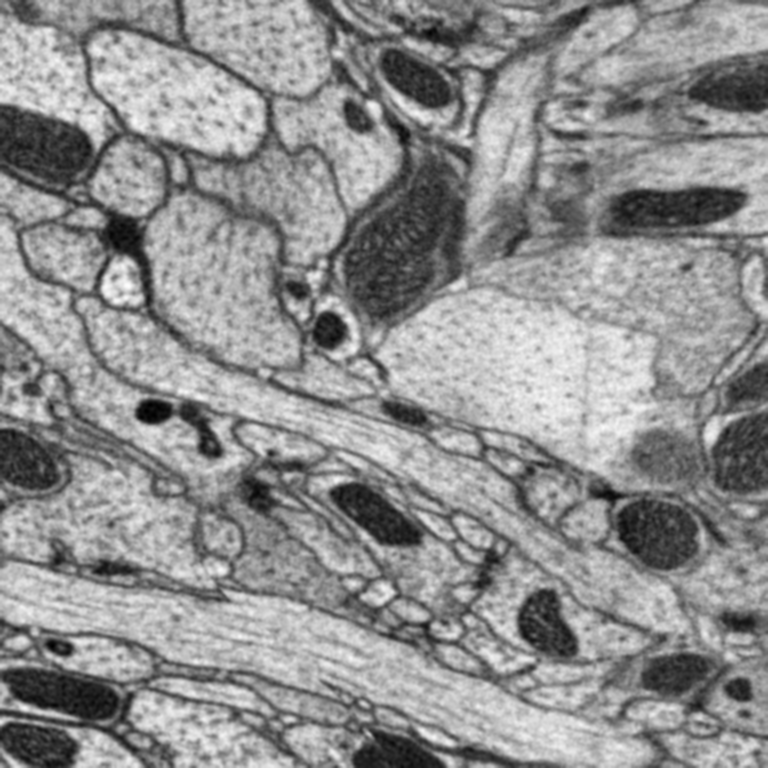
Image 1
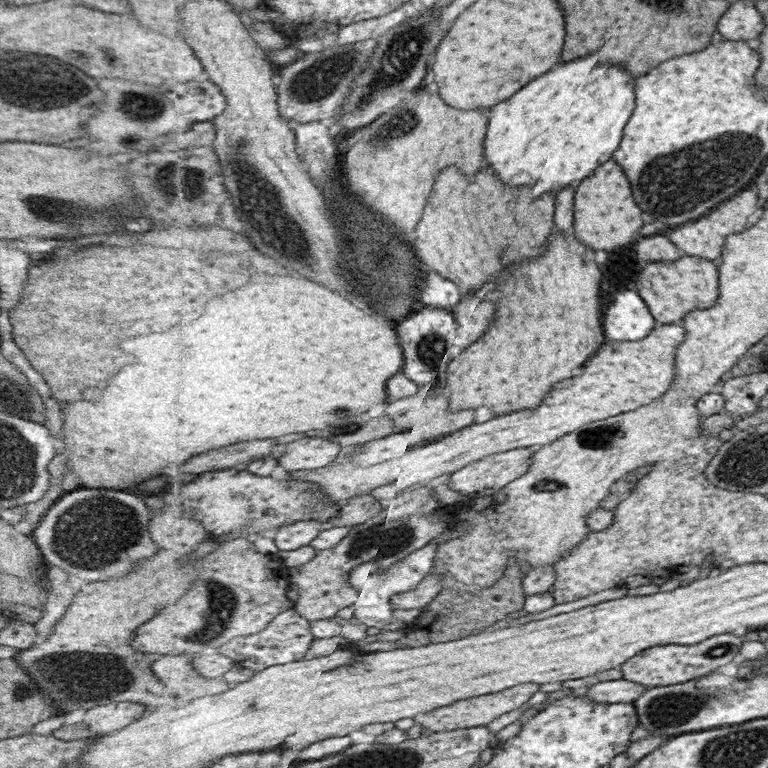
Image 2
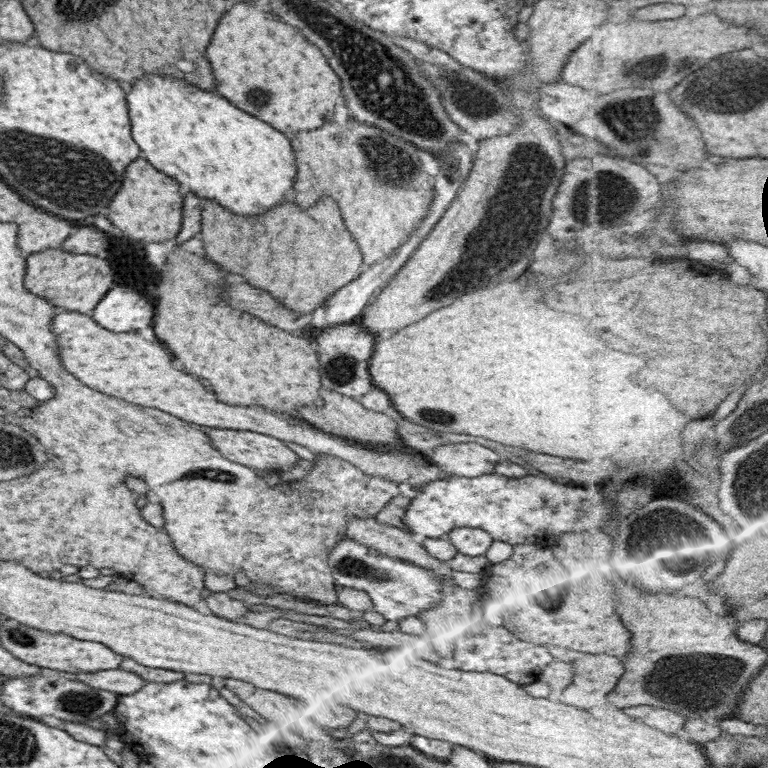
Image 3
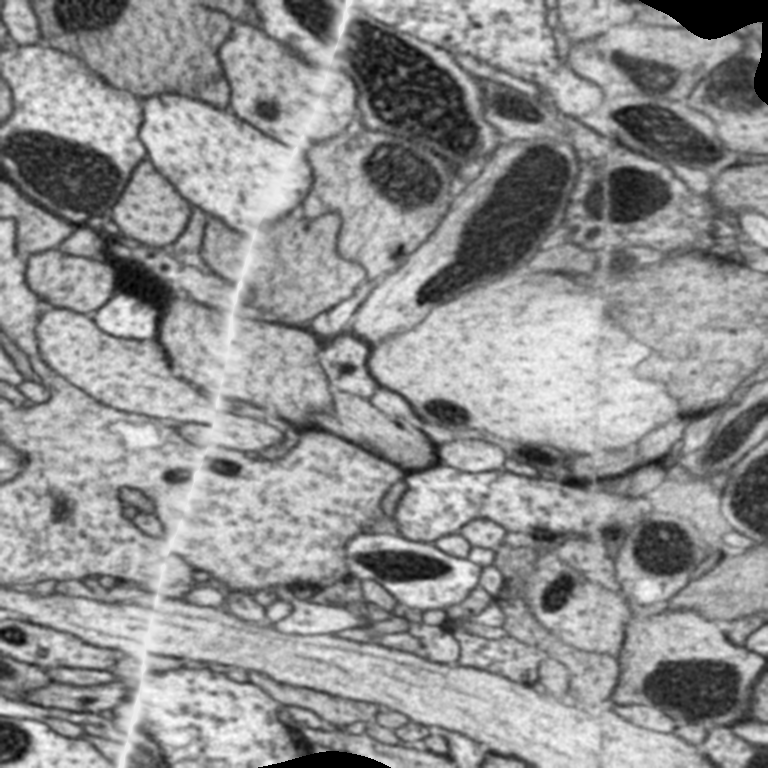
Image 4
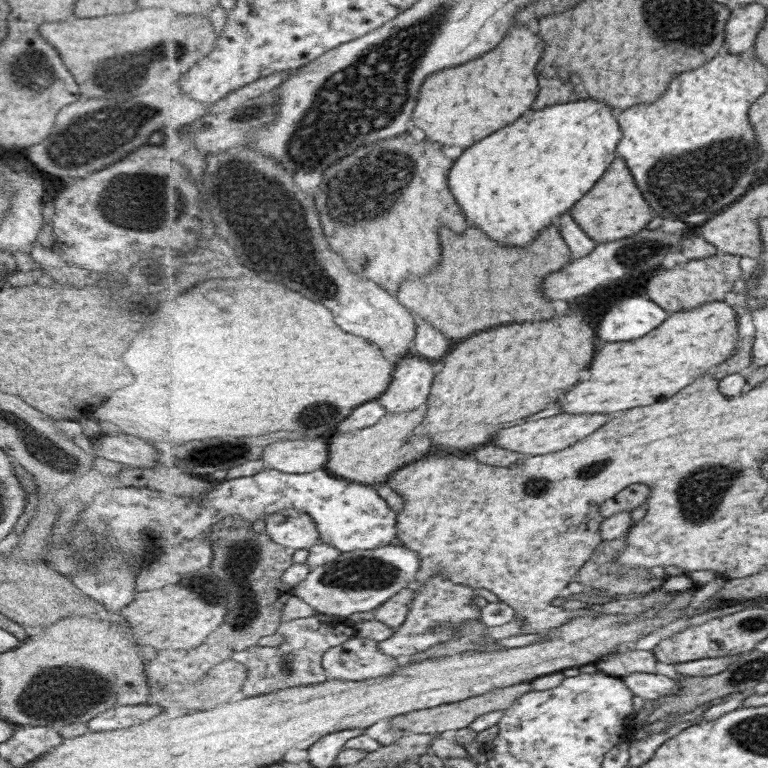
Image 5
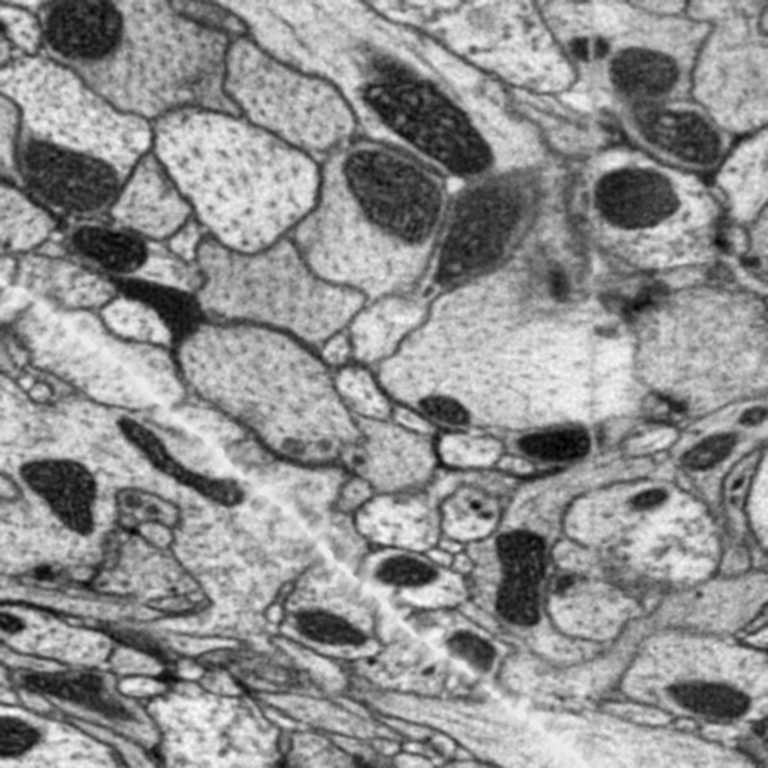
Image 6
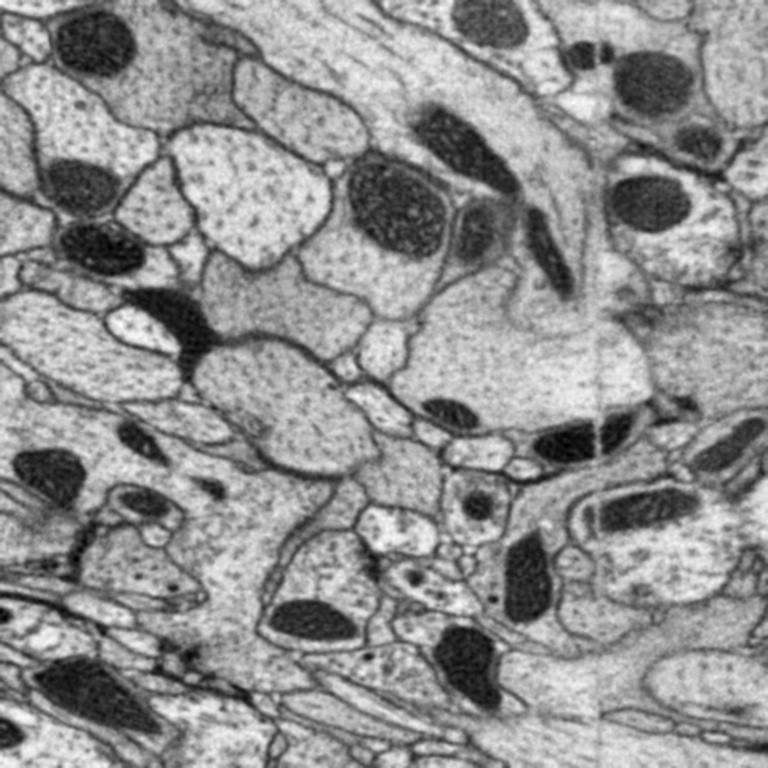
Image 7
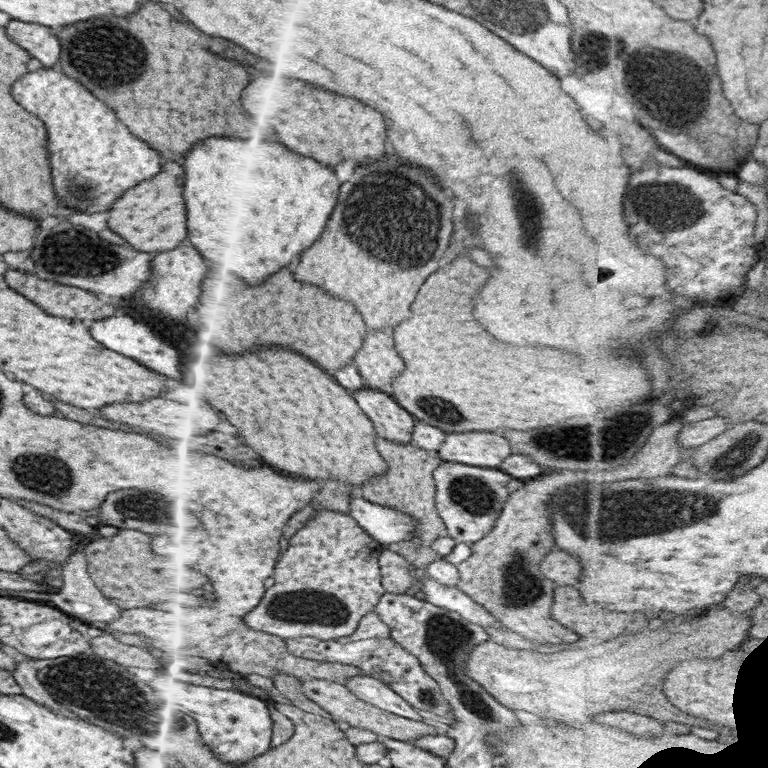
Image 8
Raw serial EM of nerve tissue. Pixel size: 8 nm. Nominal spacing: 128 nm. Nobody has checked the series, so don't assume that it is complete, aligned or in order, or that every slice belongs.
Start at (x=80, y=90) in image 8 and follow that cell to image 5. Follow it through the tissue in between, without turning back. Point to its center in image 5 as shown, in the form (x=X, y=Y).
(x=693, y=152)

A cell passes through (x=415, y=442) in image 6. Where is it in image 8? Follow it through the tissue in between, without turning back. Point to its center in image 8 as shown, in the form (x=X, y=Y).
(x=408, y=485)

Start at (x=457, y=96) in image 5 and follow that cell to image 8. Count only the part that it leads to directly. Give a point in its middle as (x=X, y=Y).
(x=316, y=123)

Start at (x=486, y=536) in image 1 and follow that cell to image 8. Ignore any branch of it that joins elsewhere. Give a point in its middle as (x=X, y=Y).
(x=467, y=499)

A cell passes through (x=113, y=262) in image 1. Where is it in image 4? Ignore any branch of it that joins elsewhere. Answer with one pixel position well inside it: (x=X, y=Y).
(x=123, y=316)

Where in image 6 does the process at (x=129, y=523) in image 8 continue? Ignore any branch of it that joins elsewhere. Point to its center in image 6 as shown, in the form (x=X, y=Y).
(x=142, y=507)

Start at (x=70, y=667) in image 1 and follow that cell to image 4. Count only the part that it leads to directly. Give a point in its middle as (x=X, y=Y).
(x=31, y=645)

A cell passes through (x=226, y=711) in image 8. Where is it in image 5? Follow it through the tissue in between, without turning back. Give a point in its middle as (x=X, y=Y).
(x=548, y=755)

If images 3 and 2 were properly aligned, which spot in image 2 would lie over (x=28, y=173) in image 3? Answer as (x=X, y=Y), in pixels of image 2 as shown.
(x=716, y=182)

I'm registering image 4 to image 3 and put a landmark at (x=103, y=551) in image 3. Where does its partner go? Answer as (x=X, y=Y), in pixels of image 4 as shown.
(x=101, y=556)

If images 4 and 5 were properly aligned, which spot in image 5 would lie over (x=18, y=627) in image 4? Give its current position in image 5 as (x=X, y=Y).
(x=739, y=622)

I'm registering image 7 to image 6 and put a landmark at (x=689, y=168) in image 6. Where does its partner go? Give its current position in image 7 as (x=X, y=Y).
(x=694, y=172)

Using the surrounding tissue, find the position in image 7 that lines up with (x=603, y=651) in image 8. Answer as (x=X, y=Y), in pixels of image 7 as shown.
(x=612, y=652)

